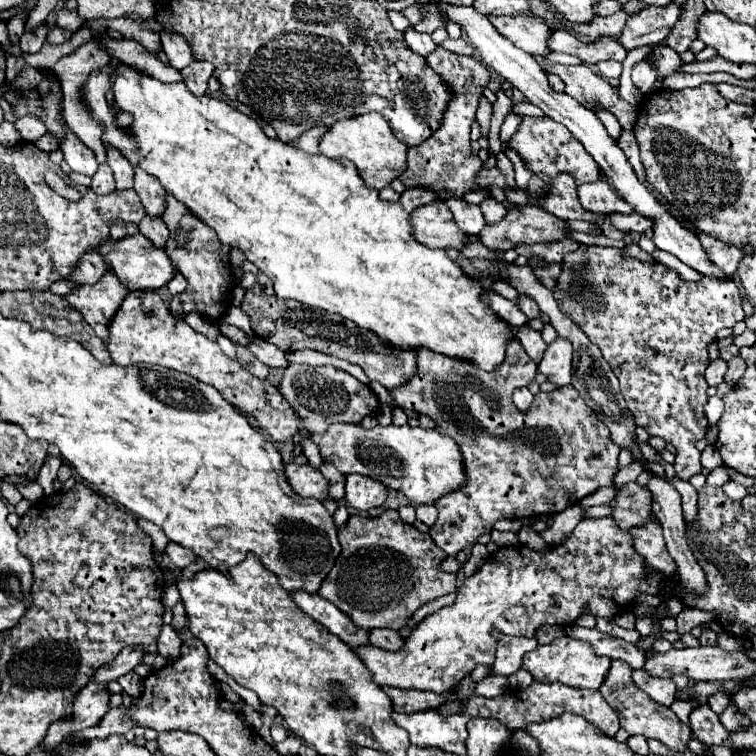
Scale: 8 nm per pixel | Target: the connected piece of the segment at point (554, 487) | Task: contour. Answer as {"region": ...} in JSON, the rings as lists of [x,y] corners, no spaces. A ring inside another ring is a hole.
{"region":[[[516,338],[508,342],[504,362],[492,372],[480,370],[472,362],[450,358],[422,346],[416,350],[416,354],[416,374],[402,386],[390,390],[390,394],[398,408],[430,416],[436,422],[436,430],[444,436],[450,436],[462,452],[466,484],[460,490],[448,492],[434,502],[440,514],[428,530],[434,544],[448,556],[456,556],[460,550],[474,546],[476,538],[484,532],[490,532],[494,522],[502,518],[524,520],[542,514],[558,514],[584,496],[592,494],[596,488],[612,486],[614,474],[618,470],[616,466],[620,448],[614,446],[604,422],[586,406],[574,386],[566,386],[548,394],[536,394],[532,406],[526,412],[520,412],[514,406],[512,392],[518,386],[528,384],[536,372],[536,364]]]}

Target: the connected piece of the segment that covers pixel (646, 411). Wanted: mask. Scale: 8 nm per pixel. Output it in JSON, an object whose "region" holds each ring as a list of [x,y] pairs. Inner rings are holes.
{"region":[[[582,246],[564,256],[558,284],[562,288],[560,310],[572,318],[584,334],[588,334],[592,344],[602,350],[606,362],[620,380],[622,396],[634,414],[636,426],[644,428],[650,436],[658,436],[676,446],[674,470],[678,478],[690,480],[700,474],[700,452],[694,444],[704,438],[708,428],[704,416],[704,404],[708,400],[708,384],[704,380],[704,370],[710,364],[708,346],[716,340],[718,330],[732,328],[736,322],[746,318],[736,282],[732,278],[714,276],[704,276],[700,282],[684,282],[674,270],[662,264],[624,258],[618,248]],[[576,286],[582,288],[582,294],[576,292]]]}

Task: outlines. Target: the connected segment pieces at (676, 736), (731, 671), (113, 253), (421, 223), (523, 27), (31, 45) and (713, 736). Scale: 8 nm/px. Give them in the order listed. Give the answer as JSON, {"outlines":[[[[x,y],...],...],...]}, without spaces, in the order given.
{"outlines":[[[[612,660],[612,666],[606,674],[604,684],[600,686],[602,696],[606,698],[606,702],[612,706],[612,710],[616,710],[618,718],[620,718],[620,726],[628,732],[628,734],[642,734],[646,738],[656,738],[660,742],[664,742],[668,748],[672,750],[684,750],[690,736],[690,728],[686,724],[680,722],[680,718],[666,706],[658,706],[656,702],[650,702],[650,698],[646,698],[646,694],[642,694],[642,690],[638,690],[632,682],[632,668],[626,666],[626,662],[618,662]]],[[[698,646],[698,648],[672,648],[668,652],[646,652],[644,670],[656,678],[672,678],[682,674],[690,680],[726,680],[726,678],[748,678],[754,672],[754,662],[738,652],[724,652],[716,646]]],[[[140,232],[134,236],[126,236],[120,240],[106,238],[98,246],[98,254],[102,254],[104,262],[108,264],[110,272],[118,276],[118,280],[126,286],[126,290],[150,290],[150,288],[160,288],[164,286],[178,270],[172,266],[170,258],[166,256],[164,250],[158,250],[150,246],[150,240],[146,240]]],[[[432,202],[410,214],[414,238],[428,248],[456,248],[466,244],[466,234],[454,226],[450,210],[444,202]]],[[[536,14],[530,16],[488,16],[494,28],[508,38],[514,46],[526,50],[534,56],[546,56],[546,38],[550,36],[550,26]]],[[[40,24],[34,32],[24,32],[22,38],[20,38],[20,44],[18,44],[20,50],[26,52],[26,54],[34,54],[34,52],[38,52],[40,46],[42,46],[42,42],[46,40],[46,34],[48,34],[46,24]]],[[[708,704],[694,708],[694,712],[690,714],[690,726],[694,730],[694,738],[698,738],[702,744],[706,744],[706,746],[712,746],[712,744],[730,746],[730,742],[726,742],[724,724],[720,722],[718,714],[714,714]]]]}

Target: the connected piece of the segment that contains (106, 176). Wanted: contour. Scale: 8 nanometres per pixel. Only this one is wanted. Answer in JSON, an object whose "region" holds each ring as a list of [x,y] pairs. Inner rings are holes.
{"region":[[[102,164],[98,166],[96,174],[92,176],[92,184],[90,188],[96,192],[96,194],[110,194],[116,186],[114,186],[114,176],[112,176],[112,170],[108,164]]]}

